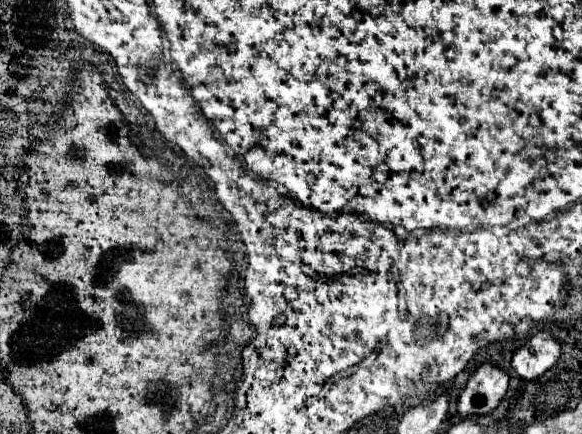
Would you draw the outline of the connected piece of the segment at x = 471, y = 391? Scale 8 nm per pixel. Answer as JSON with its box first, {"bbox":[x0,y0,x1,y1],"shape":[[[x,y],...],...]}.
{"bbox":[459,362,509,418],"shape":[[[489,362],[481,364],[467,380],[467,386],[459,396],[459,416],[469,418],[477,414],[489,414],[505,396],[507,386],[509,374],[503,368],[497,368]]]}

